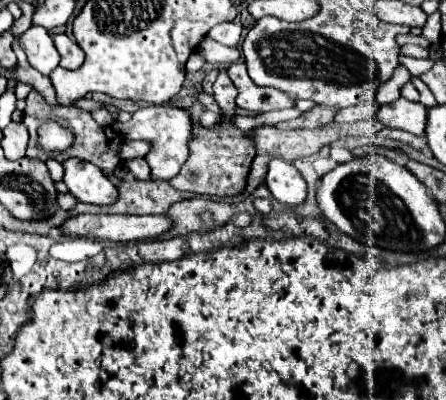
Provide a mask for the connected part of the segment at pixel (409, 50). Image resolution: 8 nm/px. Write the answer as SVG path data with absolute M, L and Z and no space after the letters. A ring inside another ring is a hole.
M407 44L399 50L401 56L411 56L411 58L429 58L429 50L427 48L421 48L421 46L415 46L415 44Z

